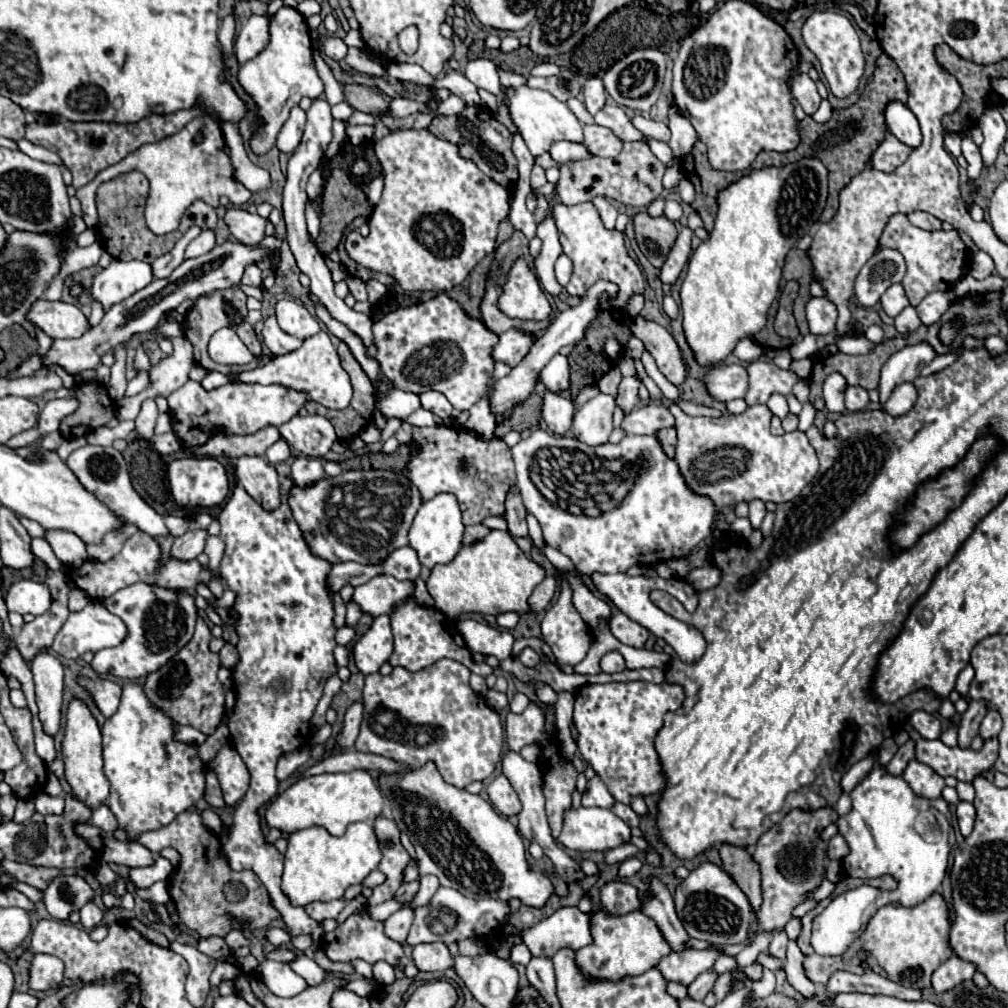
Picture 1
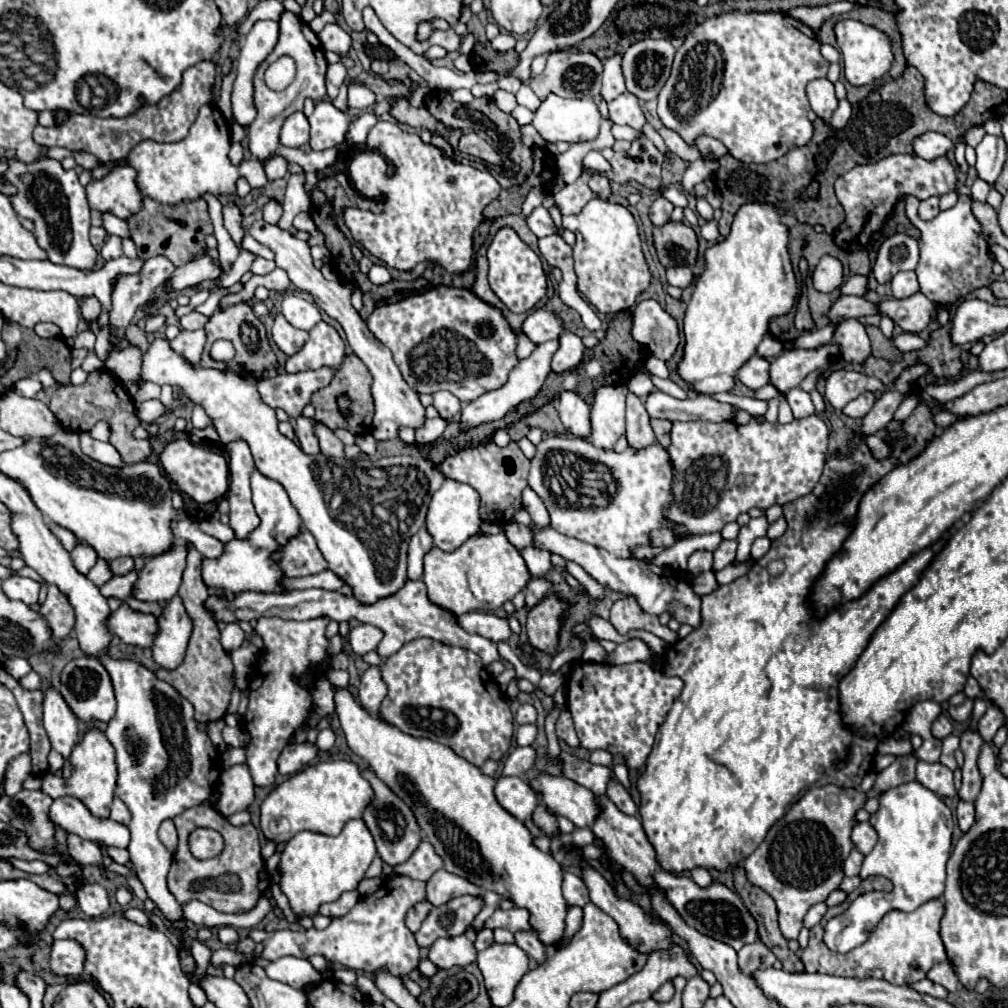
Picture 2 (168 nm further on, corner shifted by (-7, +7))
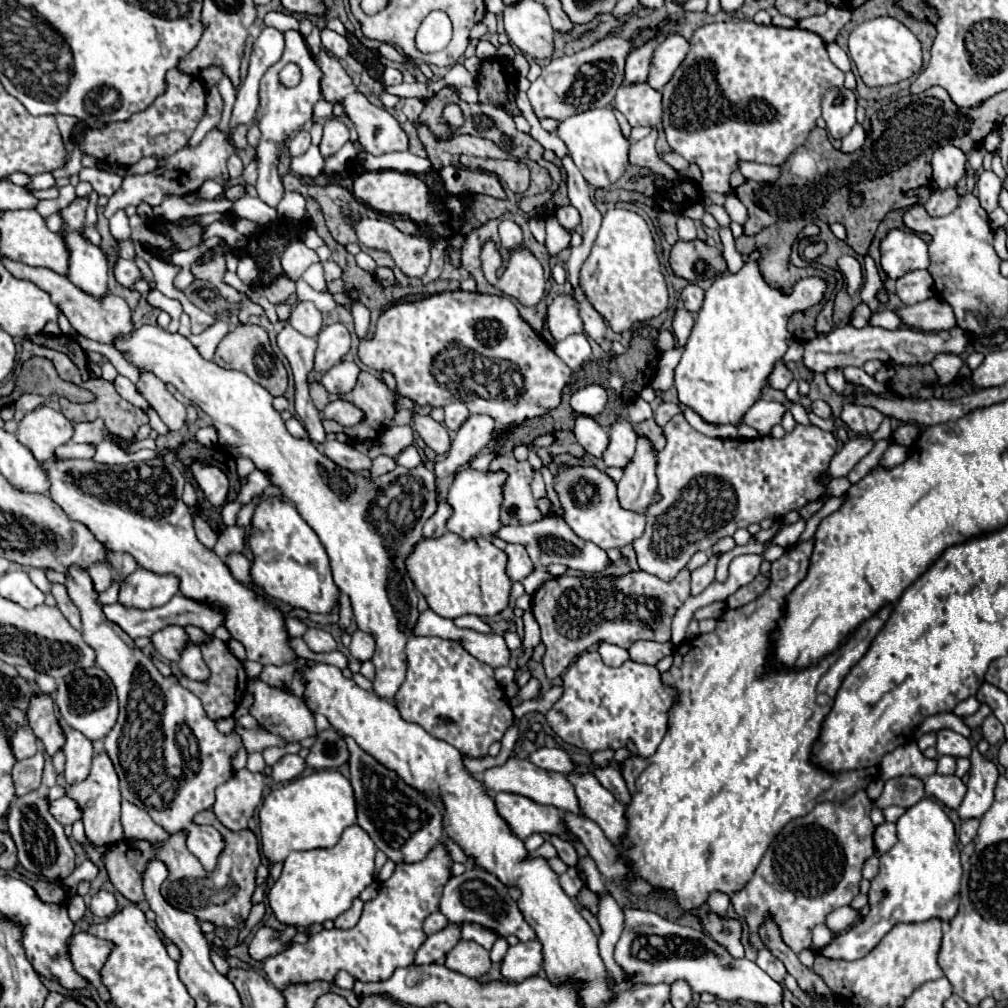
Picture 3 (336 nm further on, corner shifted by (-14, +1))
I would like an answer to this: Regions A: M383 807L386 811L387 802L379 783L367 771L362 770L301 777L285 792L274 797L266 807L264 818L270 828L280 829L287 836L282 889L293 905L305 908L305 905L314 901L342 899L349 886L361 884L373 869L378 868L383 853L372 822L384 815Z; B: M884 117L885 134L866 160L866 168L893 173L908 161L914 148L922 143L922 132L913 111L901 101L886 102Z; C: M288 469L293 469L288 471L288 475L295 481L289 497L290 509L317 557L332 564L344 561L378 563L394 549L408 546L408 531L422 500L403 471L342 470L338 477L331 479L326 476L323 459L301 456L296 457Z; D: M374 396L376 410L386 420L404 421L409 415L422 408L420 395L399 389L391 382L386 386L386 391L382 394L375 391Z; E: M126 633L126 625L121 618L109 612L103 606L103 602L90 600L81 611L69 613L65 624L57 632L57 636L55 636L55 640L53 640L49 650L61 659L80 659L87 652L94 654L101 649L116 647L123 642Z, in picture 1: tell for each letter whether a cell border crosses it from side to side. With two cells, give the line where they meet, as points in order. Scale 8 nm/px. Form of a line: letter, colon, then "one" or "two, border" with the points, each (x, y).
A: two, border (371, 822), (355, 821), (339, 835), (319, 825), (301, 828), (286, 835)
B: two, border (886, 130), (889, 130), (902, 142), (914, 147)
C: two, border (325, 476), (315, 484), (307, 487), (295, 484)
D: one
E: one

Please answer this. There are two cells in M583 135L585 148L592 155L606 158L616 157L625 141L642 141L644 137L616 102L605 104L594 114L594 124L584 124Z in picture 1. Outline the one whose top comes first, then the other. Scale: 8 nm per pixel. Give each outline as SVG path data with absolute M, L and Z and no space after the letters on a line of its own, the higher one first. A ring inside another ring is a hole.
M616 102L605 104L594 114L594 124L611 129L623 142L642 141L644 137L644 133L633 127L630 118Z
M584 124L583 135L582 144L592 155L598 155L598 157L616 157L624 143L611 129L602 125Z

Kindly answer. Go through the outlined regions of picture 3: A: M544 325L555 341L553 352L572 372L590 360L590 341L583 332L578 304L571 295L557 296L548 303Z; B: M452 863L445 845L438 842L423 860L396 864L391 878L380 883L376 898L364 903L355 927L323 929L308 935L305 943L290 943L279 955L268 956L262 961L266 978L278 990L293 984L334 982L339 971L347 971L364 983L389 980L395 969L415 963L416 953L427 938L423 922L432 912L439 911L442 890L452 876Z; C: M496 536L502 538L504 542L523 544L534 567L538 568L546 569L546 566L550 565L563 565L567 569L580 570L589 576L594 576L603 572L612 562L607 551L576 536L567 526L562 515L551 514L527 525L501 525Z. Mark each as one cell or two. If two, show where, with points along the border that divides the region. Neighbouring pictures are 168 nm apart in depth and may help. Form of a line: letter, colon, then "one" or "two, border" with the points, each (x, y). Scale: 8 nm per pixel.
A: two, border (582, 332), (568, 335), (555, 343)
B: one
C: one

